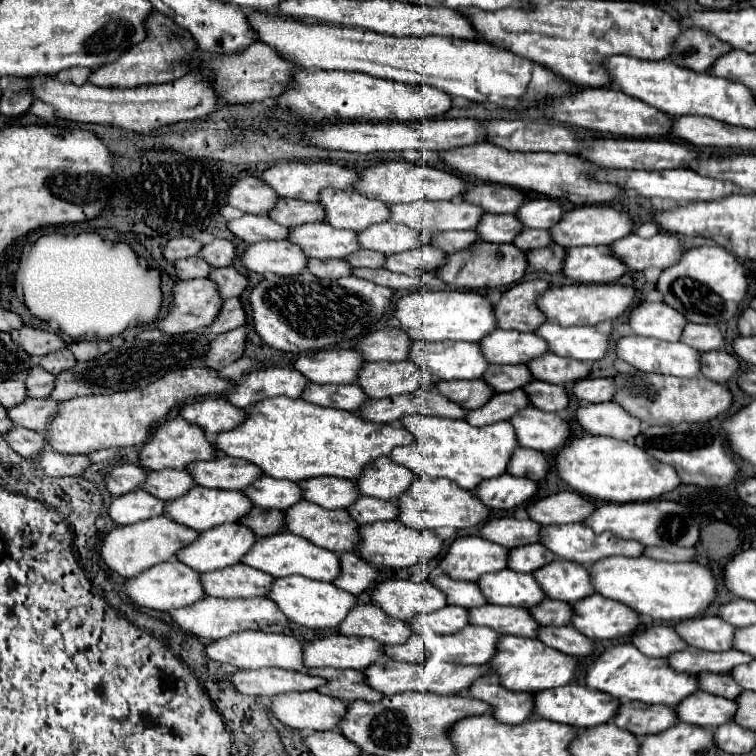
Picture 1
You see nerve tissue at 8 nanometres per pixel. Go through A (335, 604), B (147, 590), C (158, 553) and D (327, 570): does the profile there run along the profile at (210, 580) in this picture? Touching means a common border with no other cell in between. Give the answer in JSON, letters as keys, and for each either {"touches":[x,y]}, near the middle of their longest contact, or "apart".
{"A":{"touches":[270,587]},"B":{"touches":[201,585]},"C":"apart","D":{"touches":[257,569]}}

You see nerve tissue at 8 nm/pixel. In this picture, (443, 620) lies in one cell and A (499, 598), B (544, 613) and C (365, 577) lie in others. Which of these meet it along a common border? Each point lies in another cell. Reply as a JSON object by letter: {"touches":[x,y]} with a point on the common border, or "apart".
{"A":"apart","B":"apart","C":"apart"}

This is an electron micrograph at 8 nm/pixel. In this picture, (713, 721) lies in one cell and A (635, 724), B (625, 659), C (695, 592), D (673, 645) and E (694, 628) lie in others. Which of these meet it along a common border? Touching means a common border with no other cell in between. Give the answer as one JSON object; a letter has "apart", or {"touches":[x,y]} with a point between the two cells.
{"A":{"touches":[676,713]},"B":{"touches":[686,697]},"C":"apart","D":"apart","E":"apart"}

